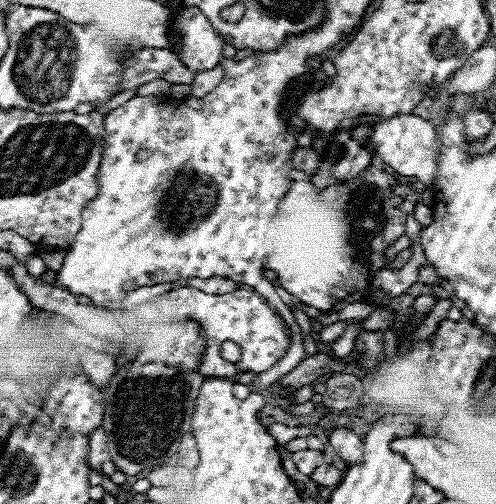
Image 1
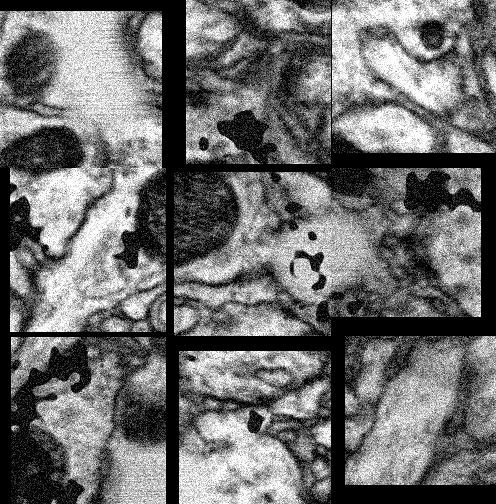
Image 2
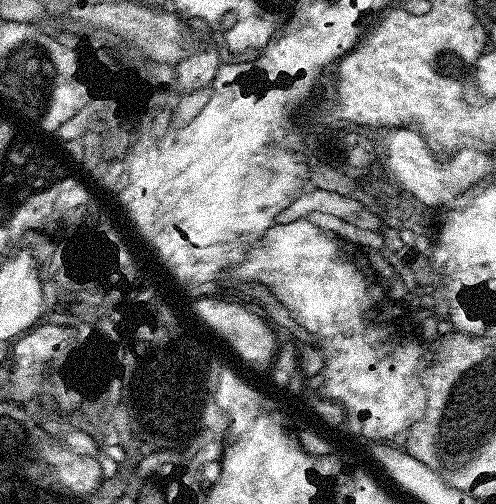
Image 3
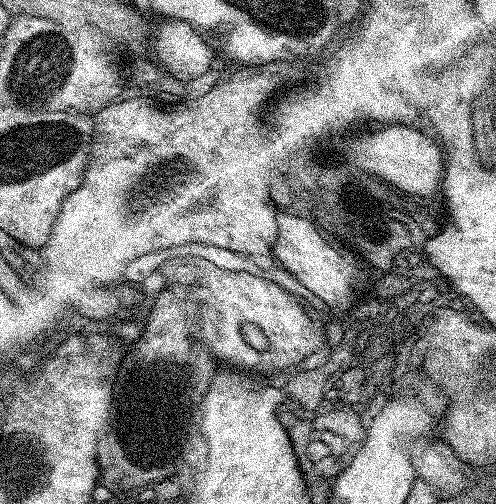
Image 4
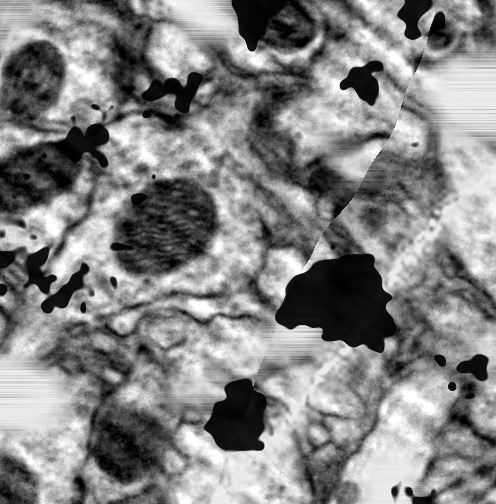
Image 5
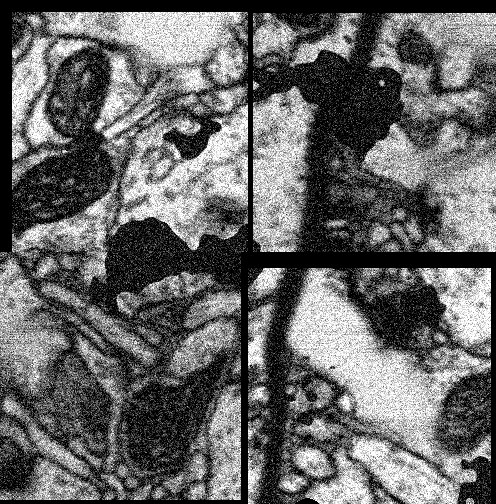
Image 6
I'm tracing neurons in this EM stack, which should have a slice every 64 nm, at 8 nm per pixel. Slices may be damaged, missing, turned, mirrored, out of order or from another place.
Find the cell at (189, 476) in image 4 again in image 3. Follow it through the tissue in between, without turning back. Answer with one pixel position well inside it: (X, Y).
(214, 474)

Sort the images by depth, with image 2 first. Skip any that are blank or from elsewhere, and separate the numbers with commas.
2, 5, 4, 1, 6, 3

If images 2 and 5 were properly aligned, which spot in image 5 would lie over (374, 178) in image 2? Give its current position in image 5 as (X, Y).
(386, 177)

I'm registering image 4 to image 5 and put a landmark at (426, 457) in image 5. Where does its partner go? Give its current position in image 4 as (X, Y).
(410, 478)

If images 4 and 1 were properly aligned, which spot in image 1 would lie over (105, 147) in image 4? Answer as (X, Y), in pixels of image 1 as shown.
(118, 151)

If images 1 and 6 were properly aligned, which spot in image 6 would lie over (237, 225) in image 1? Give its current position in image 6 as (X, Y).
(274, 243)

